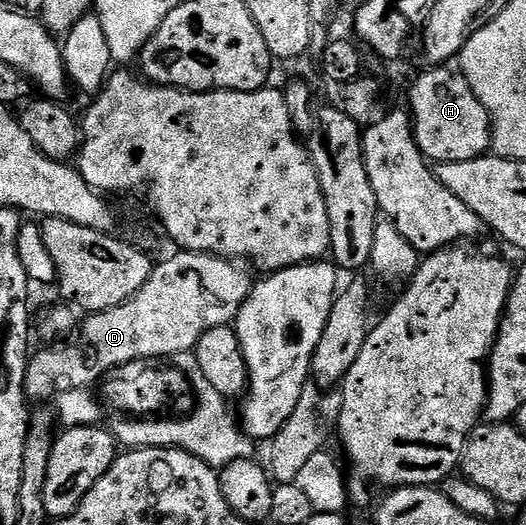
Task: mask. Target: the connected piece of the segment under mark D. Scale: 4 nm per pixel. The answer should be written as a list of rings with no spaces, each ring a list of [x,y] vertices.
[[[174,253],[178,254],[155,265],[136,296],[116,308],[95,311],[87,317],[80,332],[92,362],[84,362],[84,354],[78,348],[54,346],[37,351],[25,376],[27,395],[50,400],[72,388],[93,387],[104,372],[118,364],[146,358],[177,359],[179,354],[191,353],[204,332],[231,325],[250,294],[252,278],[238,267],[241,265],[216,254]]]

